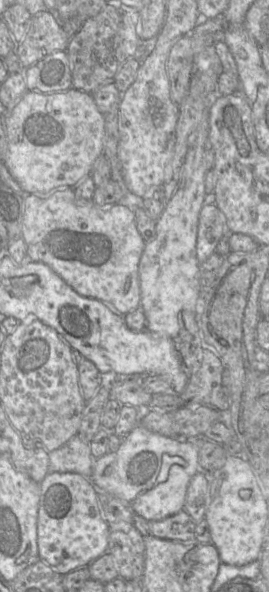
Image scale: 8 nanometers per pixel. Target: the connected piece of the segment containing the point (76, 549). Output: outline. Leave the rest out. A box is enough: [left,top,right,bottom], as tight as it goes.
[37,473,109,575]

